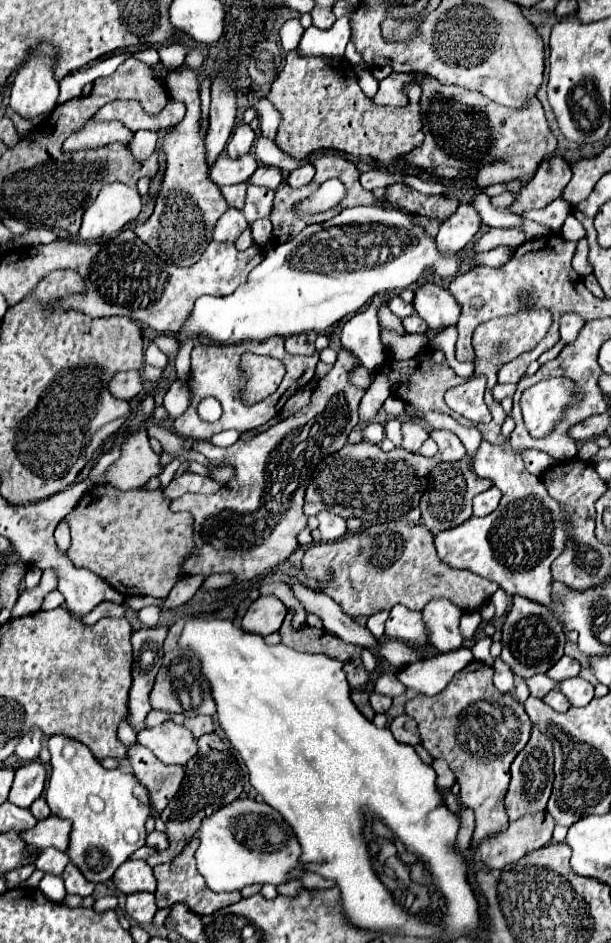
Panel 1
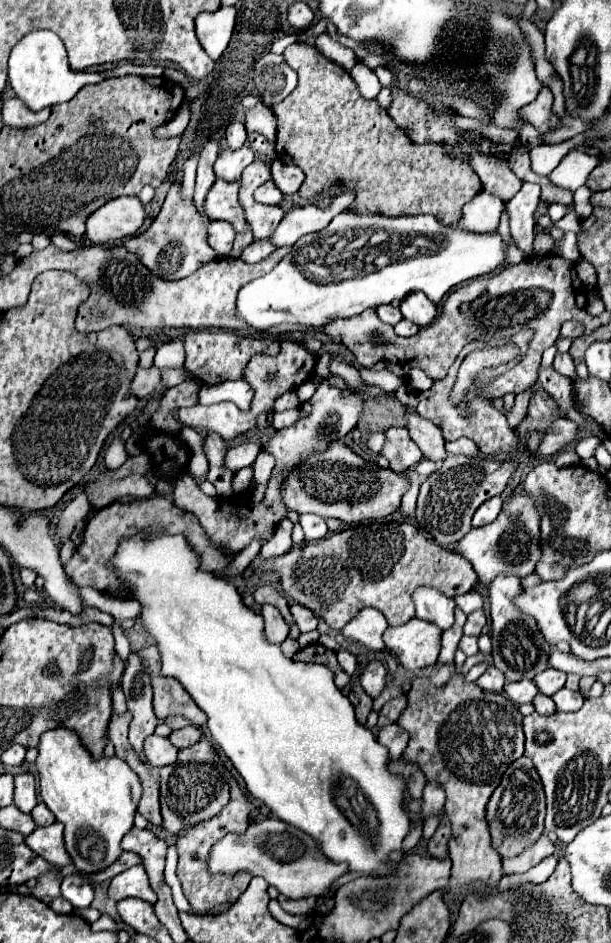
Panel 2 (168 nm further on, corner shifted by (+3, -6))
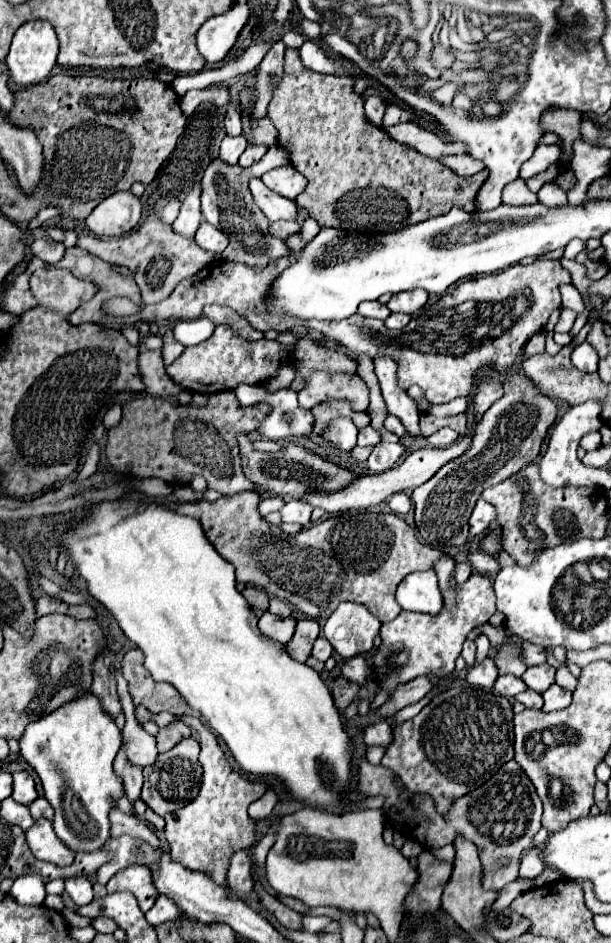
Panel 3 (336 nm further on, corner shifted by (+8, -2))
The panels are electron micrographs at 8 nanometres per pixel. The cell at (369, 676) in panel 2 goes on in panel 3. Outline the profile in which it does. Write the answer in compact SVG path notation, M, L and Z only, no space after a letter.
M354 656L352 660L346 660L342 664L342 676L360 686L366 682L366 674L368 674L368 662L362 656Z

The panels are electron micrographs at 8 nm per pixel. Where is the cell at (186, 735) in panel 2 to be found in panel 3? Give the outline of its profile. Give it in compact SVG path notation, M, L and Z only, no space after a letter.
M174 722L166 728L160 728L158 734L156 734L156 746L158 746L158 752L166 752L170 750L174 744L178 744L180 740L188 738L192 734L192 730L184 724L184 722Z

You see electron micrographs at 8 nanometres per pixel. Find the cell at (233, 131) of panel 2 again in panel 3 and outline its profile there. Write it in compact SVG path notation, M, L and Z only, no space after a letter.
M230 100L230 104L226 106L224 128L226 128L228 136L242 134L242 110L240 110L240 104L236 100Z

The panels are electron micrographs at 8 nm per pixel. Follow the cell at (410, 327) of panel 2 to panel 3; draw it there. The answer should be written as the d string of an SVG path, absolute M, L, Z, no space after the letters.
M390 314L390 316L384 320L386 328L390 328L390 330L404 328L408 322L410 322L410 316L408 316L408 314Z

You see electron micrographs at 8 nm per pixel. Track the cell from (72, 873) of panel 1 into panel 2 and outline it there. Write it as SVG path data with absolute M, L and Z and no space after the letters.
M69 874L61 884L61 896L67 898L73 908L87 908L93 900L93 884L87 876Z

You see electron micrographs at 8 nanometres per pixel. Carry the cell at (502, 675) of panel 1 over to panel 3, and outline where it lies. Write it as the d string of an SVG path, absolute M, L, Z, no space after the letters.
M484 658L480 664L472 666L466 672L466 682L472 688L480 688L480 690L490 690L496 678L498 678L498 668L492 658Z

